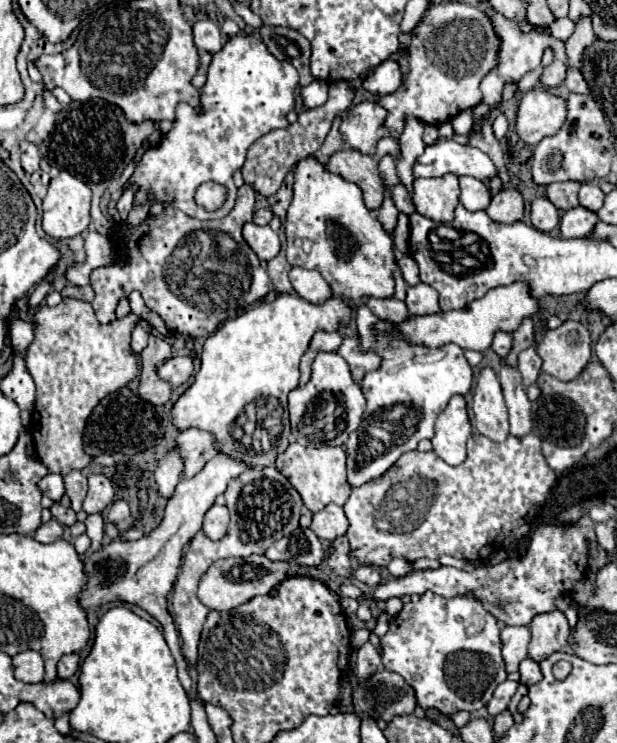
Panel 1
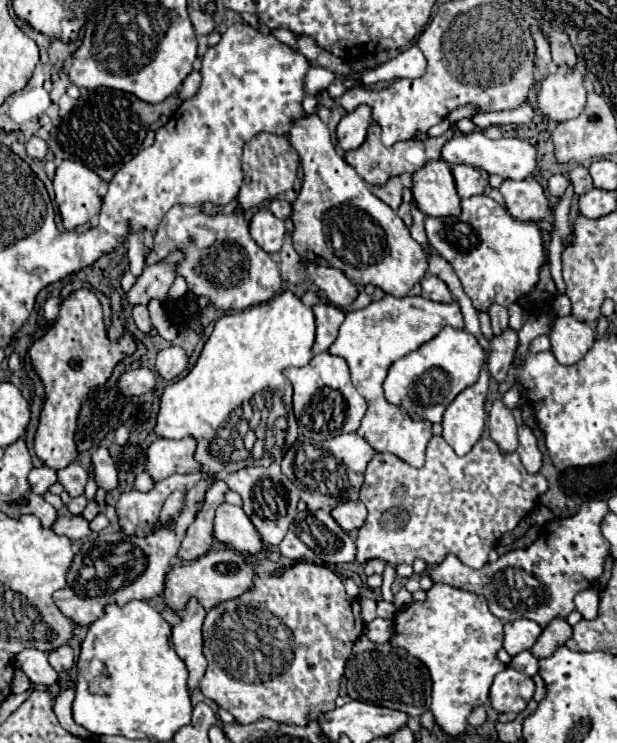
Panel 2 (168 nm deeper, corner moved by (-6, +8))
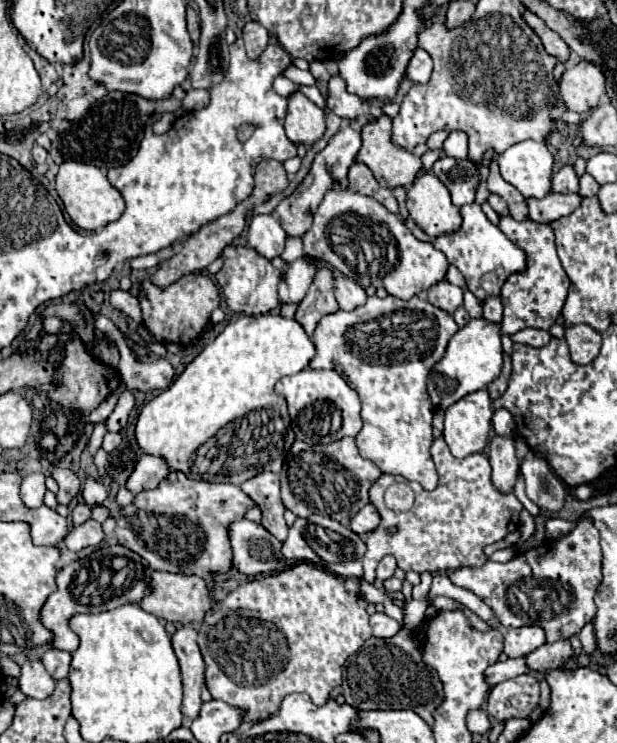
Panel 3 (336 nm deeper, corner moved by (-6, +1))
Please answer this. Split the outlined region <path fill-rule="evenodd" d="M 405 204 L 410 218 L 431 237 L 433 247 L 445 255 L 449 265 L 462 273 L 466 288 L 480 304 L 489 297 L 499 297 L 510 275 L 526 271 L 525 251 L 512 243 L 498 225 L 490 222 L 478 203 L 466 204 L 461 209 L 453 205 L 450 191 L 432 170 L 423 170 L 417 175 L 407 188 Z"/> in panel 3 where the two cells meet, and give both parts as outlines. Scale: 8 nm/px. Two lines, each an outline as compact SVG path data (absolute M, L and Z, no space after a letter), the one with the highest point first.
M432 170L417 175L407 188L405 204L410 218L432 240L462 226L460 208L452 204L450 191Z
M478 203L462 206L460 213L462 226L456 231L438 235L433 239L433 247L445 255L449 265L454 265L462 273L466 280L466 288L483 305L489 297L501 295L503 283L510 275L526 271L526 253L512 243L498 225L490 222Z

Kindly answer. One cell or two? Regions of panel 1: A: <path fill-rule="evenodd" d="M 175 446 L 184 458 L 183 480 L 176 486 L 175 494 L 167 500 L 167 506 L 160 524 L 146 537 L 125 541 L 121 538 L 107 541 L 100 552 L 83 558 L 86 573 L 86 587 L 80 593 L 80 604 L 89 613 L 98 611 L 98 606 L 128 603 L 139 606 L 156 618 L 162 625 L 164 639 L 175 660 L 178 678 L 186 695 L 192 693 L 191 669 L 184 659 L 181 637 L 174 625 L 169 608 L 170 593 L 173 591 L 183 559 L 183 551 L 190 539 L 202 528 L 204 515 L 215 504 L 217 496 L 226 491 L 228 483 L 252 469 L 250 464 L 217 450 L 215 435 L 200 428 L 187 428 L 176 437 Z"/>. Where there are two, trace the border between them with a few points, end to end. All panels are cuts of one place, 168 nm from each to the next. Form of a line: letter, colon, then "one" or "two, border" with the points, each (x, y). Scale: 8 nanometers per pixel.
A: two, border (219, 452), (196, 473), (190, 477), (183, 477)

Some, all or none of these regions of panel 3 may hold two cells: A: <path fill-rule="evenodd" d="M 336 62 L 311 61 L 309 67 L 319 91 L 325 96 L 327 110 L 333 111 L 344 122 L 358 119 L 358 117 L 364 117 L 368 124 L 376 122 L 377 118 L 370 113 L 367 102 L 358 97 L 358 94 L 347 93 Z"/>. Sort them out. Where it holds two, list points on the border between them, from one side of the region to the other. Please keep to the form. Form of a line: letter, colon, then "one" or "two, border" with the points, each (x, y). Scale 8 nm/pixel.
A: two, border (338, 74), (336, 73), (326, 84), (326, 96)

